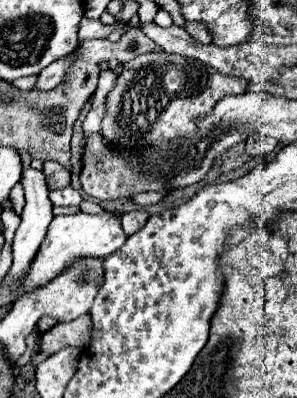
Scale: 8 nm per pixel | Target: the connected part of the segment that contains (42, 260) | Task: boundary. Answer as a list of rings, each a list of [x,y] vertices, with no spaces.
[[[76,212],[76,214],[68,214],[68,216],[56,216],[48,228],[48,234],[32,262],[30,274],[26,276],[20,294],[30,292],[30,288],[42,286],[48,280],[52,280],[52,276],[58,276],[72,260],[80,258],[80,256],[110,256],[112,252],[116,252],[124,242],[126,242],[126,234],[122,230],[122,214],[118,212],[100,212],[100,214],[84,214],[84,212]]]

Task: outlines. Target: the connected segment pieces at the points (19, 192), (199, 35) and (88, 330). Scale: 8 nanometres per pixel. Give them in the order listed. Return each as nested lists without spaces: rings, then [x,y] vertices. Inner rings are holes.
[[[20,182],[12,188],[12,192],[10,192],[10,200],[16,204],[16,206],[14,206],[14,212],[20,214],[22,208],[24,208],[24,190],[22,190],[22,184],[20,184]]]
[[[186,22],[184,28],[186,28],[186,32],[188,32],[196,42],[202,42],[202,44],[210,44],[210,42],[212,42],[212,34],[208,32],[208,26],[206,26],[206,24]]]
[[[82,316],[72,322],[56,324],[40,338],[40,352],[56,354],[66,346],[76,346],[84,349],[89,347],[92,336],[92,320],[90,316]]]

